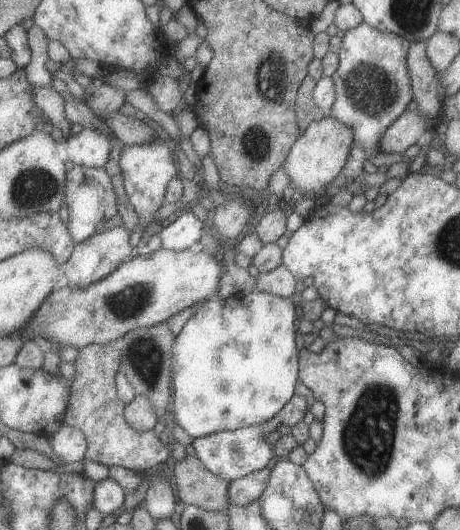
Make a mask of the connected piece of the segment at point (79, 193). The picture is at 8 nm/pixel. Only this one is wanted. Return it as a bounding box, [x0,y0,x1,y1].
[66,166,120,245]

